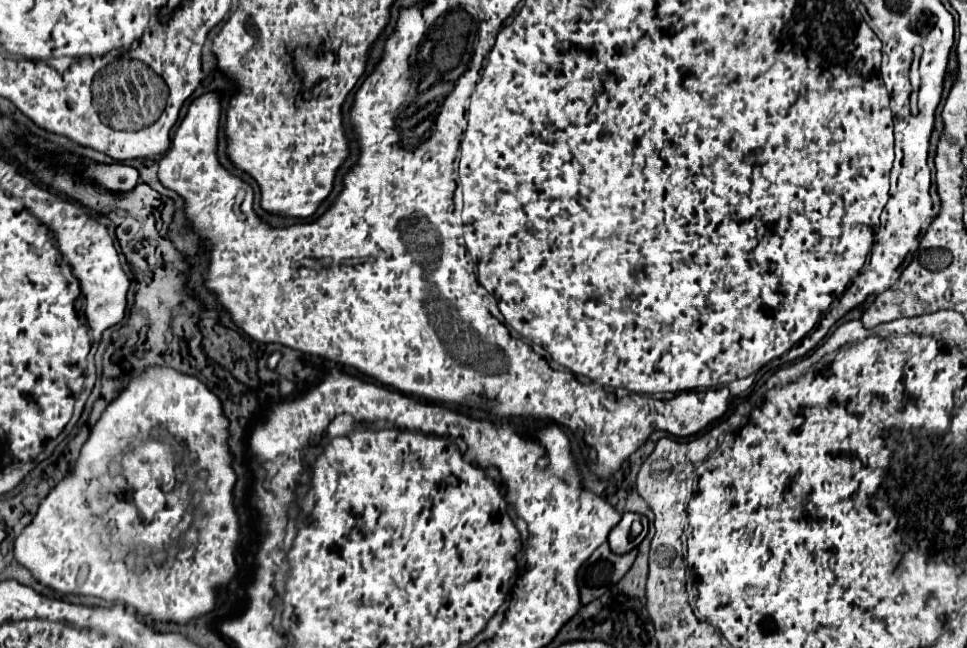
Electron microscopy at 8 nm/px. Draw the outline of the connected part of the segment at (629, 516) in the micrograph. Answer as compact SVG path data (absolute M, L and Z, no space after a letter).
M625 512L625 514L623 514L623 518L621 518L621 522L611 530L611 534L609 534L609 546L611 546L611 550L613 550L615 554L625 554L625 552L631 552L633 548L637 548L637 546L639 546L641 536L639 536L635 542L631 542L631 540L629 540L631 524L633 524L635 520L643 520L643 524L645 524L645 528L647 528L647 520L645 520L641 514Z

